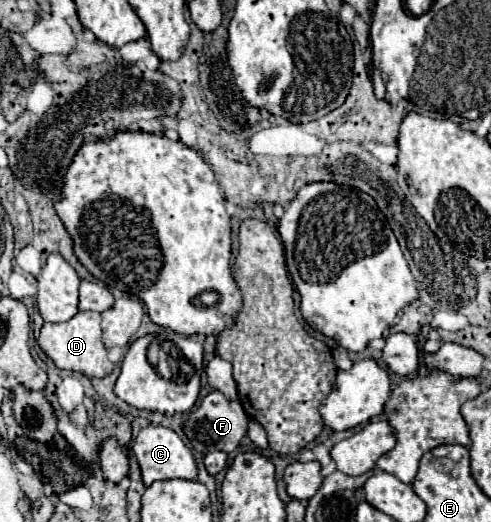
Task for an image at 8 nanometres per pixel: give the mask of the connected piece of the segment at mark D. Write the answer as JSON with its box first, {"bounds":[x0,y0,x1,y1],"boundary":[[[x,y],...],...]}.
{"bounds":[38,311,112,377],"boundary":[[[80,311],[64,323],[44,323],[40,329],[38,345],[54,361],[58,369],[78,371],[86,377],[106,377],[112,371],[112,363],[102,343],[100,315],[94,311]]]}

